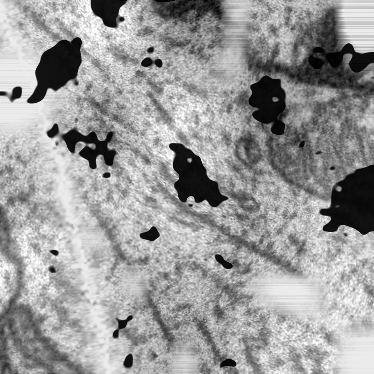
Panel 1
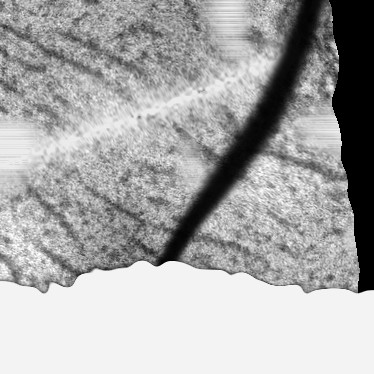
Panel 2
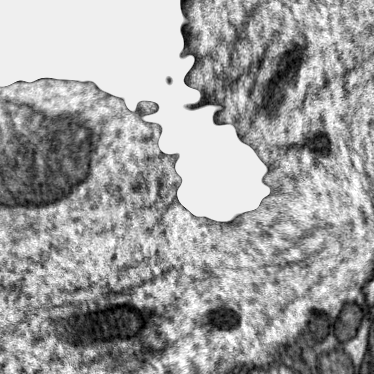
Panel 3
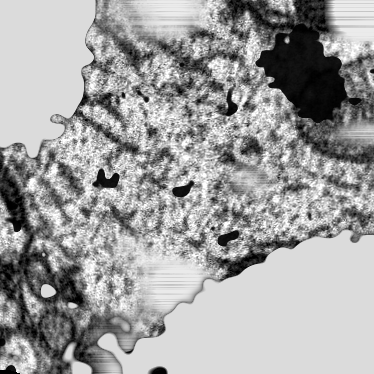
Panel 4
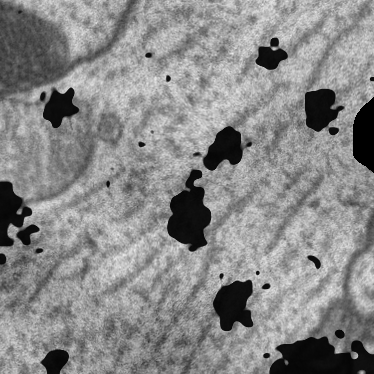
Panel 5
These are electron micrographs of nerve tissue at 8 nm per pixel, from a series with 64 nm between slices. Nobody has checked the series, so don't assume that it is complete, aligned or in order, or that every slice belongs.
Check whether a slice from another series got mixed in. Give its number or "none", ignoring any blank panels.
none

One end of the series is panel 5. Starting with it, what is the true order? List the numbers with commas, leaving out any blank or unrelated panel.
5, 1, 2, 4, 3

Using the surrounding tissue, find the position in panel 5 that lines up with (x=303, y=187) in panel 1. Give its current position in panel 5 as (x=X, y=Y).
(x=71, y=180)

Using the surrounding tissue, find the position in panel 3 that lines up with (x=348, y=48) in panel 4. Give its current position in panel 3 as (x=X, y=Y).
(x=45, y=92)

